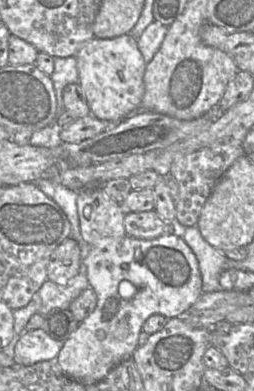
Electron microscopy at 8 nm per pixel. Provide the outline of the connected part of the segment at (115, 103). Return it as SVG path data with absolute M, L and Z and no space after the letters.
M130 33L106 39L93 37L79 48L75 57L78 83L84 91L91 115L118 123L140 109L145 92L144 74L147 64L137 39Z

